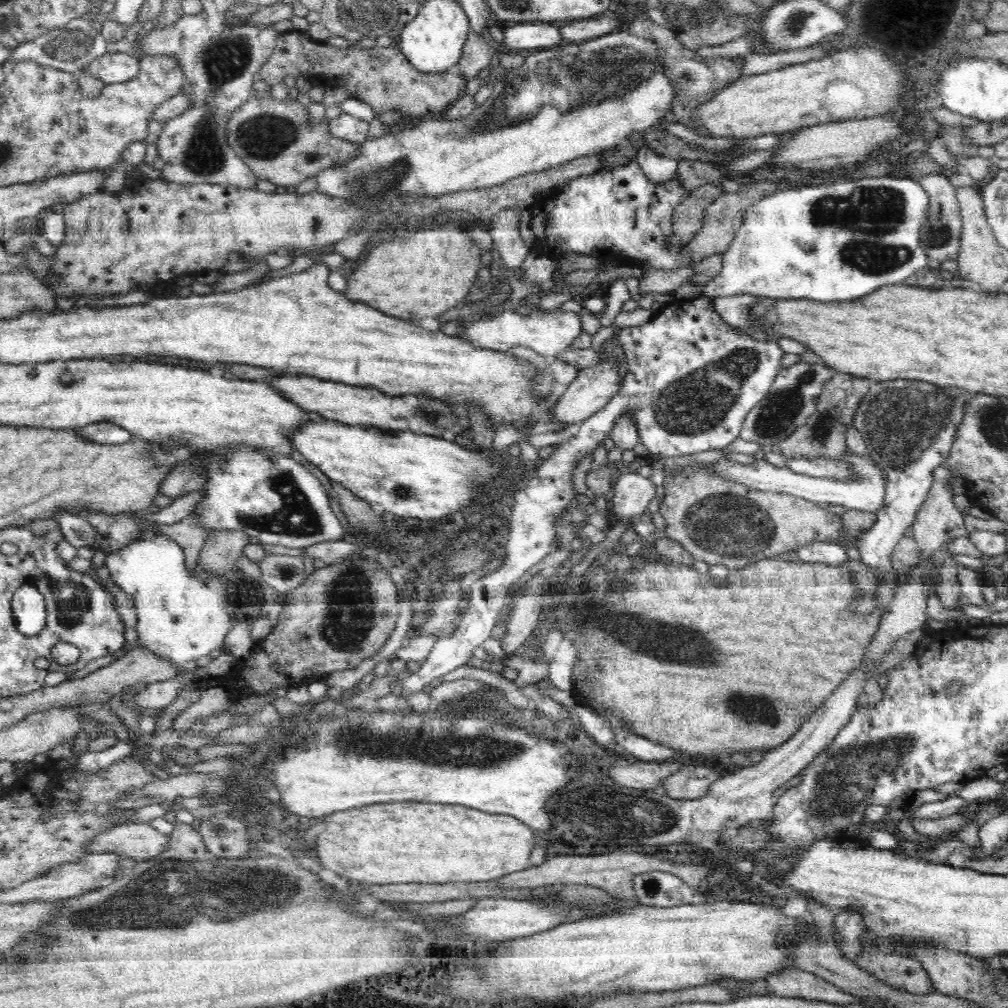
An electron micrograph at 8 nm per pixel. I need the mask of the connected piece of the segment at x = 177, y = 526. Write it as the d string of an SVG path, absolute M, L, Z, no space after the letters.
M192 516L174 524L156 523L160 533L175 540L184 551L184 560L190 573L199 566L199 556L209 533Z

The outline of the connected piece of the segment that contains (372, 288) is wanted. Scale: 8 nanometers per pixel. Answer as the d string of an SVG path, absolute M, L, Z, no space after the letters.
M446 225L436 230L413 229L409 236L382 240L378 246L370 249L366 258L357 262L353 273L347 277L346 290L342 293L349 301L371 306L400 321L411 322L430 316L434 318L449 308L459 306L467 298L472 283L478 277L480 250L470 235L454 226Z

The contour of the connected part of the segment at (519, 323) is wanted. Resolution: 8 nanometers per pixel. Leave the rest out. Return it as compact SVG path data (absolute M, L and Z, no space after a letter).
M537 309L529 316L520 315L516 311L504 310L498 317L491 318L489 321L472 322L472 325L467 326L467 333L460 326L458 319L447 323L444 332L451 334L452 325L454 325L454 337L467 340L476 347L507 353L515 346L527 346L536 353L551 358L556 358L560 352L569 349L579 334L583 332L580 313L565 312L560 309L548 311Z

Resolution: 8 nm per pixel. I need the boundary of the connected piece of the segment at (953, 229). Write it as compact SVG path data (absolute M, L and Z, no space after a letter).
M940 173L918 176L917 179L929 196L926 220L920 227L920 248L930 260L938 260L942 264L946 263L946 260L957 260L960 252L960 234L963 232L963 217L956 198L956 188L952 186L948 177Z

